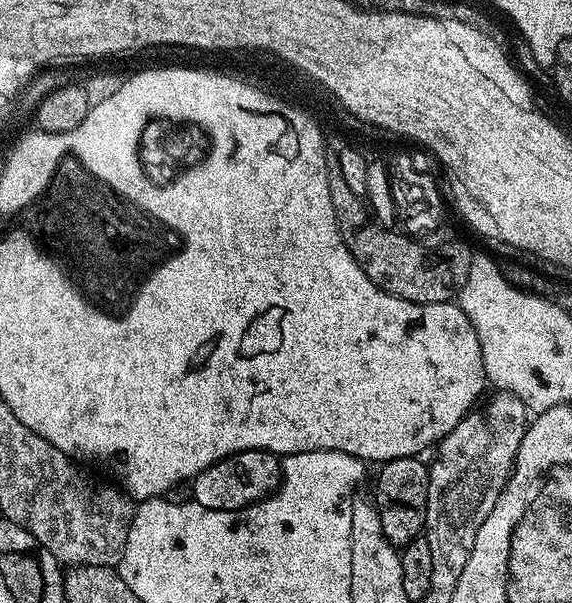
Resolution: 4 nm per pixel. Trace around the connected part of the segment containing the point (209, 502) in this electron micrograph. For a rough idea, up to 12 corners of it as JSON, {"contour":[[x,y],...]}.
{"contour":[[265,449],[223,457],[192,478],[207,509],[245,509],[280,484]]}

